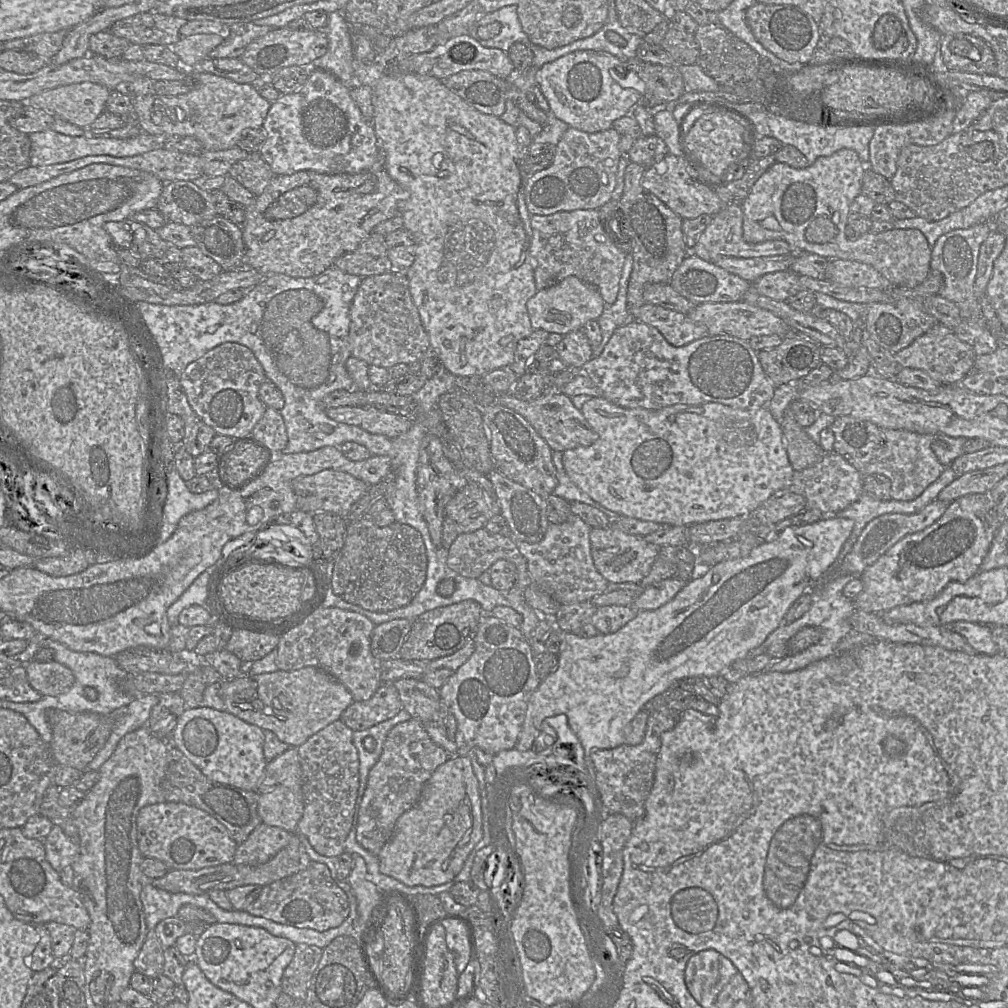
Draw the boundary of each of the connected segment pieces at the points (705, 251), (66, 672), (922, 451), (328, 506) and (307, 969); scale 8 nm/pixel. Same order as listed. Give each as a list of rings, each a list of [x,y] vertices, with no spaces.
[[[741,203],[723,204],[722,209],[712,216],[711,223],[691,245],[691,252],[709,262],[721,257],[753,258],[787,254],[792,251],[788,242],[781,239],[766,240],[759,243],[748,242],[743,237],[743,209]]]
[[[55,660],[26,664],[29,684],[43,696],[58,696],[66,693],[75,683],[73,672]]]
[[[882,429],[884,446],[878,455],[860,471],[861,476],[881,474],[891,482],[891,497],[897,501],[912,501],[935,482],[945,469],[932,450],[935,435],[919,434],[907,430]]]
[[[331,469],[299,476],[292,481],[296,510],[309,513],[331,512],[345,518],[369,487],[349,473]]]
[[[296,944],[292,961],[282,975],[282,992],[303,1002],[308,984],[322,956],[323,949],[308,944]]]

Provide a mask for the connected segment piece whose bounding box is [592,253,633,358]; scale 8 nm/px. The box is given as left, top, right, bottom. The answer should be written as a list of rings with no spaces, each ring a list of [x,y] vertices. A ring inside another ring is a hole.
[[[628,253],[622,268],[617,298],[611,305],[605,303],[604,310],[597,320],[602,332],[602,340],[599,345],[593,346],[592,358],[598,357],[602,353],[611,335],[618,327],[633,319],[627,306],[627,289],[632,268],[633,256]]]

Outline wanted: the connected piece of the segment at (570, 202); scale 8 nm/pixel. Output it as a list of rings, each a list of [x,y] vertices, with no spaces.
[[[569,126],[556,145],[552,163],[530,176],[526,182],[524,197],[530,214],[599,209],[609,201],[616,186],[616,172],[622,156],[619,142],[620,136],[613,127],[588,133]]]

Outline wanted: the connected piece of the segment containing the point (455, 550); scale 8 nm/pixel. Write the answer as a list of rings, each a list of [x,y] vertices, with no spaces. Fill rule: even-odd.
[[[484,527],[470,533],[460,533],[448,549],[447,566],[466,578],[478,578],[498,560],[511,562],[516,569],[516,580],[513,587],[507,591],[506,598],[509,606],[522,616],[520,631],[531,642],[534,630],[542,616],[530,607],[525,600],[525,590],[534,584],[528,571],[527,561],[520,553],[516,541],[510,535],[492,534]]]

